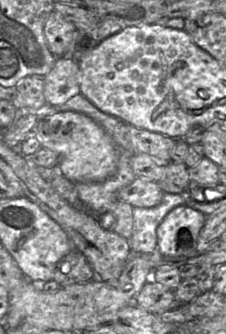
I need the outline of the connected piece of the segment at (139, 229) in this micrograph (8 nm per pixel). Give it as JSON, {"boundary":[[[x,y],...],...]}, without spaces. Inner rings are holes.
{"boundary":[[[187,190],[181,194],[165,193],[159,205],[133,208],[133,232],[128,242],[132,253],[151,254],[157,249],[157,229],[168,213],[178,206],[188,206]]]}

